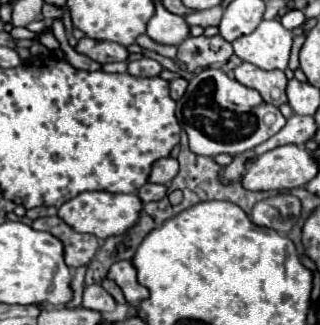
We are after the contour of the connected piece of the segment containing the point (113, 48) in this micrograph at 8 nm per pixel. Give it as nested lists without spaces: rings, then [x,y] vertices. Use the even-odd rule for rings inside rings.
[[[84,37],[82,41],[78,41],[76,51],[90,57],[92,61],[104,65],[104,63],[112,63],[112,61],[128,61],[128,49],[122,47],[120,43],[112,43],[112,41],[96,41],[96,39],[88,39]]]

